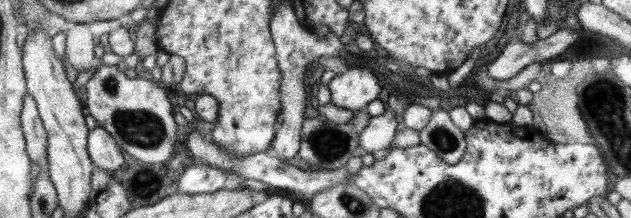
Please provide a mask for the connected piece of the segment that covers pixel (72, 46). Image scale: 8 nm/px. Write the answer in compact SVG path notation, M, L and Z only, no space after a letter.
M76 24L66 34L66 58L78 72L86 72L98 64L94 56L94 36L86 24Z

